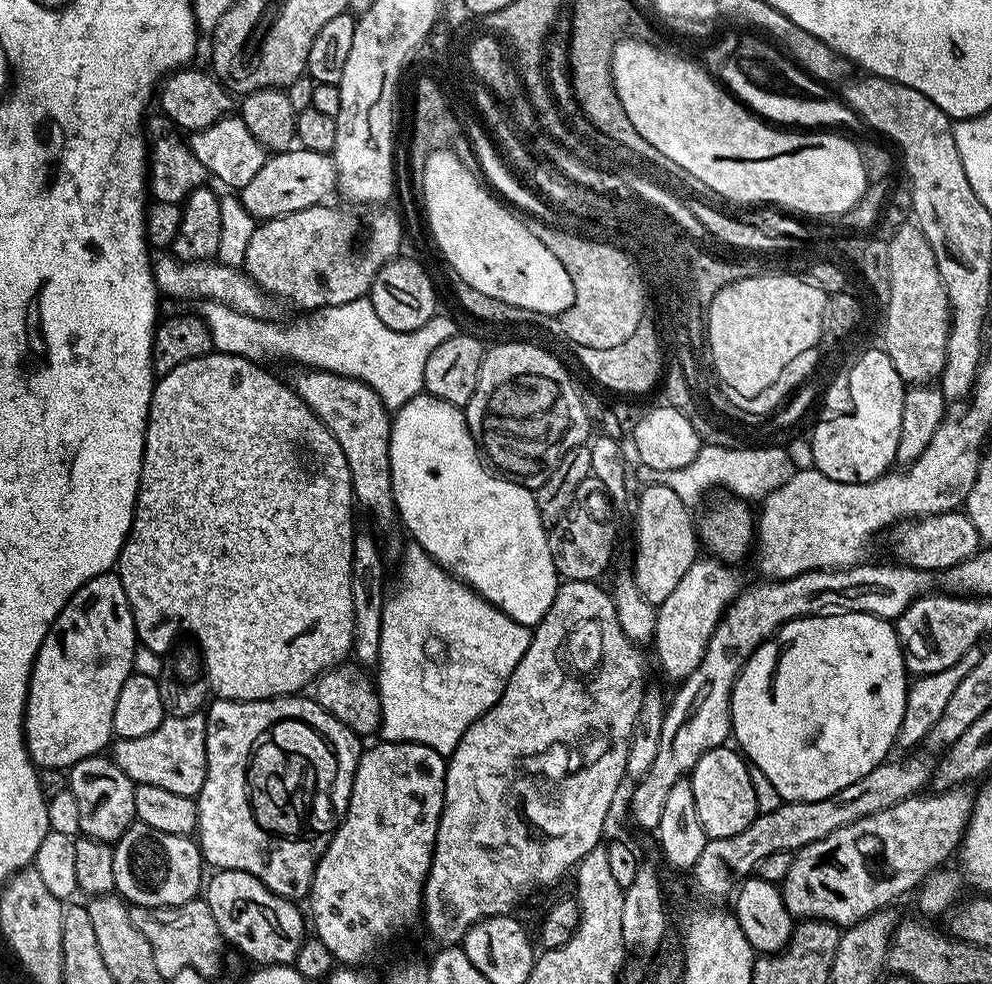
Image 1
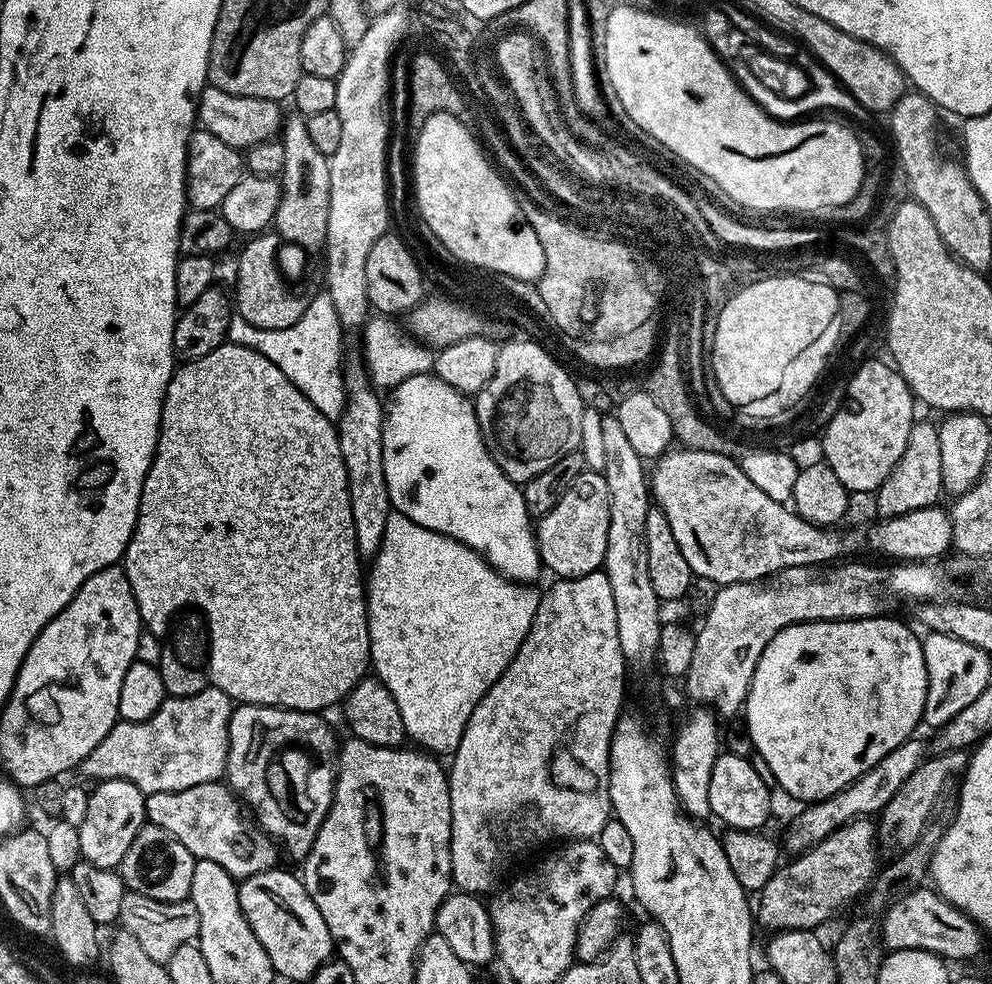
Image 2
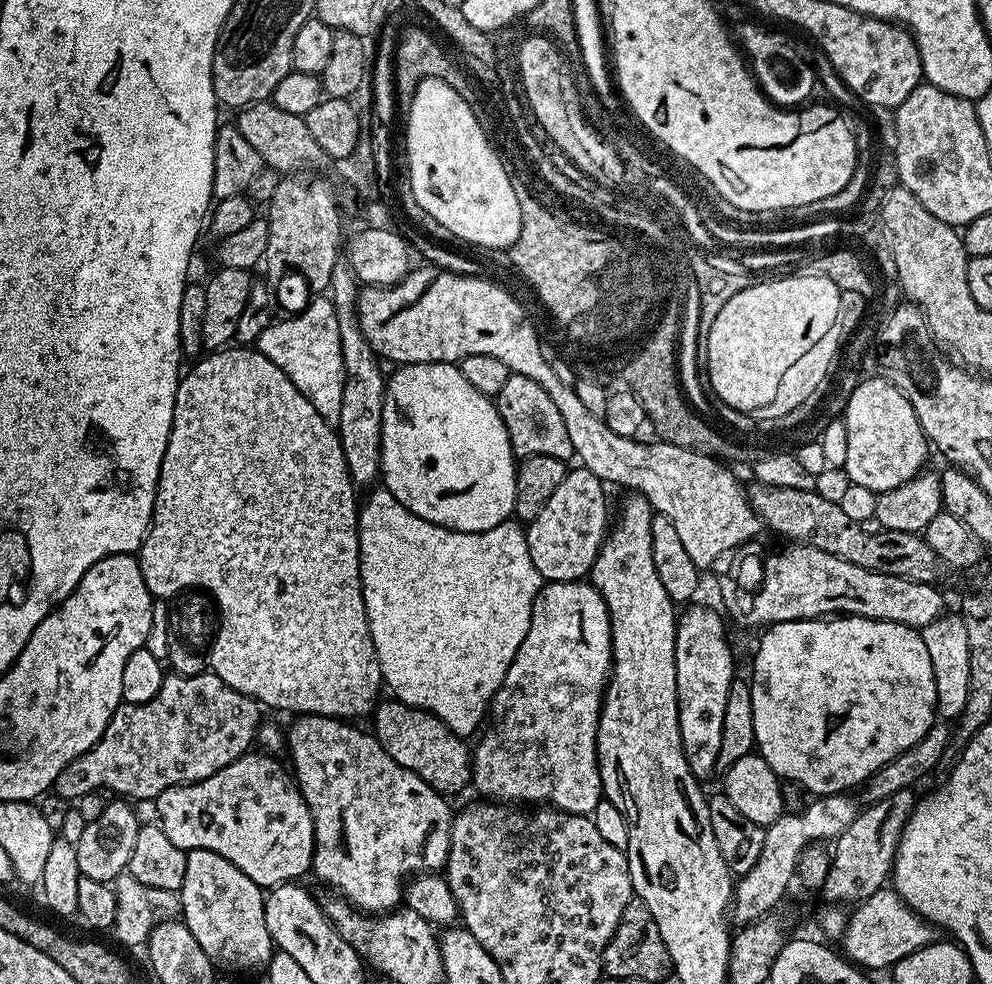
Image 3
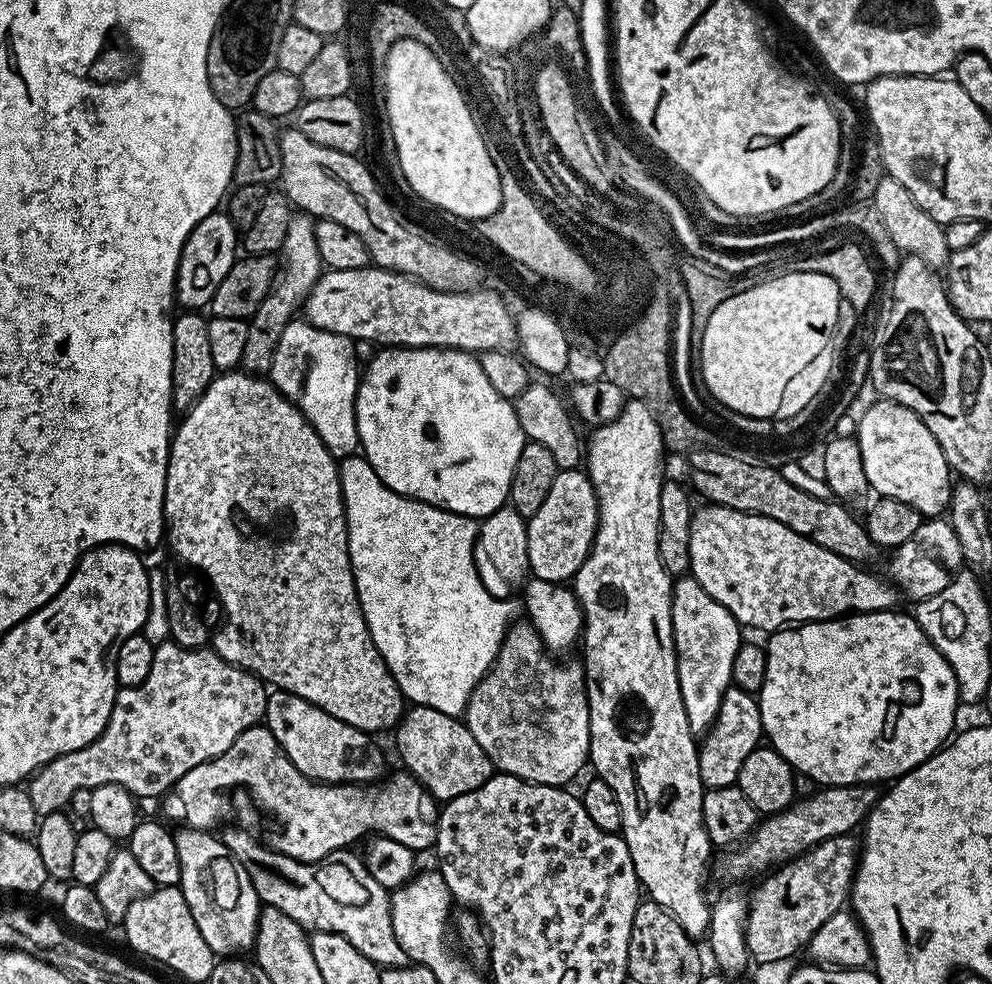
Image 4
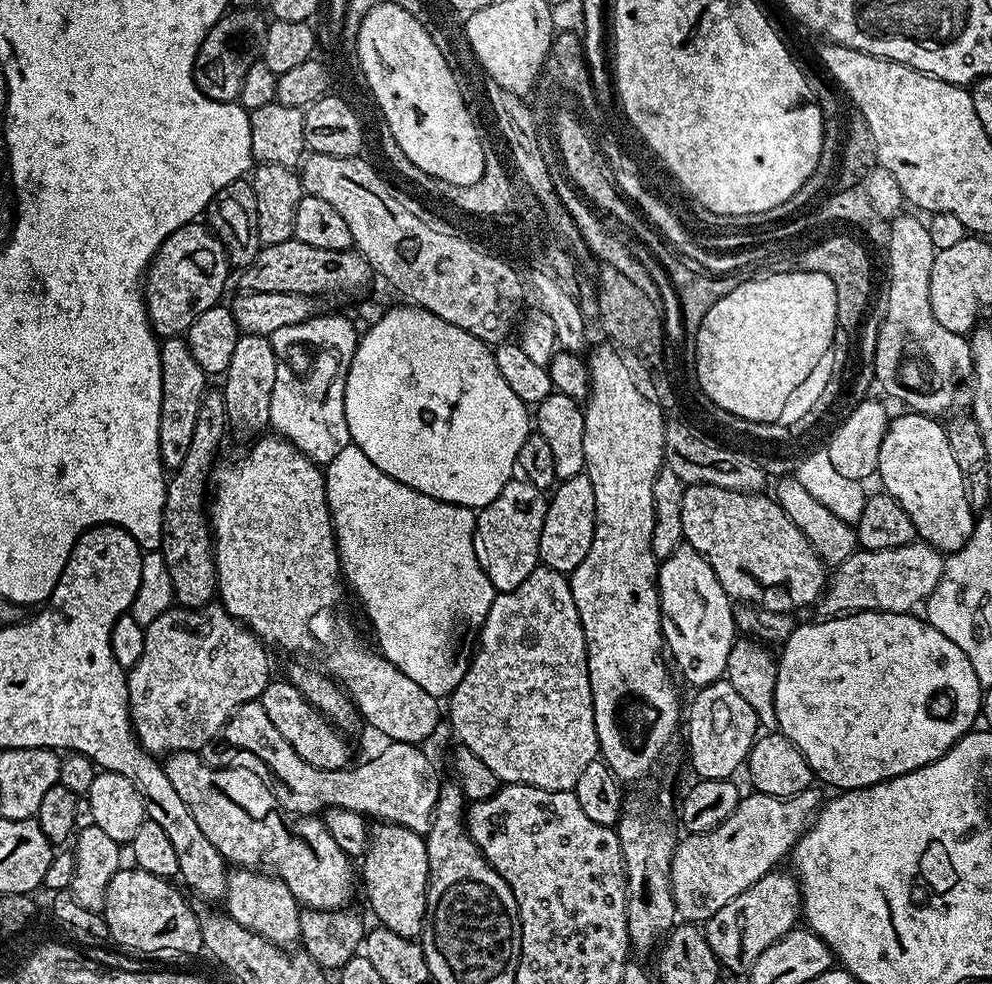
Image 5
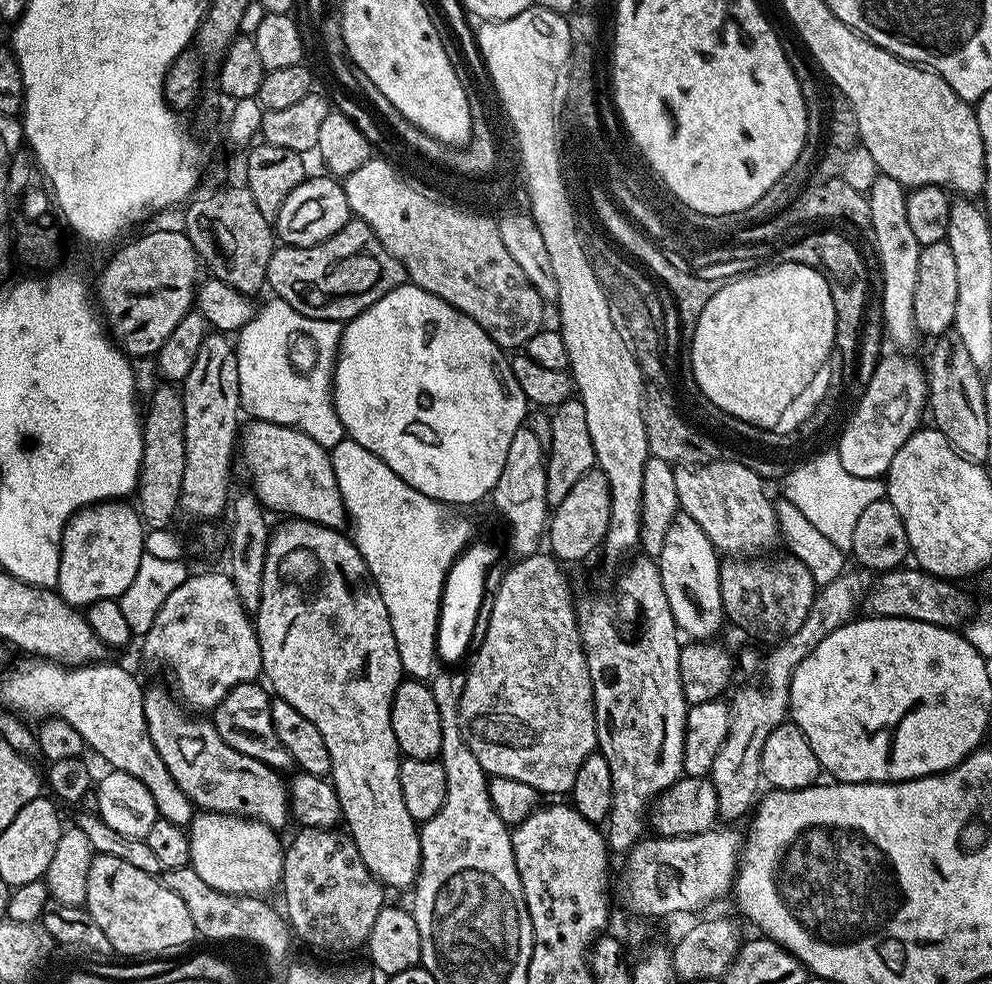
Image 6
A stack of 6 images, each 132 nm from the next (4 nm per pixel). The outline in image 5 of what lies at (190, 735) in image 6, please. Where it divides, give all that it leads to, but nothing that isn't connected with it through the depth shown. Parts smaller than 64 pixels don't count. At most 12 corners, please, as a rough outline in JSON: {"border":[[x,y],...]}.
{"border":[[199,751],[162,767],[225,861],[305,909],[347,909],[353,861],[323,819],[284,817],[259,771]]}

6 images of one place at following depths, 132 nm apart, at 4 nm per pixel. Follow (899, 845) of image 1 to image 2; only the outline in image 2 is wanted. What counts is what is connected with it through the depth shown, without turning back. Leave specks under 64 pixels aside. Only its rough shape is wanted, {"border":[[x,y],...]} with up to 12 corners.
{"border":[[852,820],[781,863],[754,916],[816,930],[871,889],[878,828]]}

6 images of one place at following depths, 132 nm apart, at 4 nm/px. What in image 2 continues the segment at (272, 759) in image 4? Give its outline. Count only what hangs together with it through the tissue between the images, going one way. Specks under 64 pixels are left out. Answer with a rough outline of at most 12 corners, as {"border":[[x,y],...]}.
{"border":[[220,780],[149,792],[147,823],[233,878],[273,871],[277,845]]}

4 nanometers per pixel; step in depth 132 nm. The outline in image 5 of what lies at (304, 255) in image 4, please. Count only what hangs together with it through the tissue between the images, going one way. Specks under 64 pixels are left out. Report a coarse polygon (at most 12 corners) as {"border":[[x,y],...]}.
{"border":[[241,334],[222,373],[231,431],[269,427],[278,366],[271,339]]}

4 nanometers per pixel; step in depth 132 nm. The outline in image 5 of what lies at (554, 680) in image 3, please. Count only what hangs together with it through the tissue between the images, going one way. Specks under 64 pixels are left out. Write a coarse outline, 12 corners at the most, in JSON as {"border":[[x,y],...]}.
{"border":[[511,480],[477,511],[475,556],[497,592],[539,567],[547,497]]}

